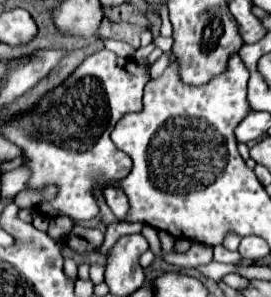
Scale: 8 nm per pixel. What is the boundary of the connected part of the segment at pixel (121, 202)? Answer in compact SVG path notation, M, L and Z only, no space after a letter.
M107 188L103 192L105 200L113 214L120 221L125 221L129 210L128 198L122 190Z

